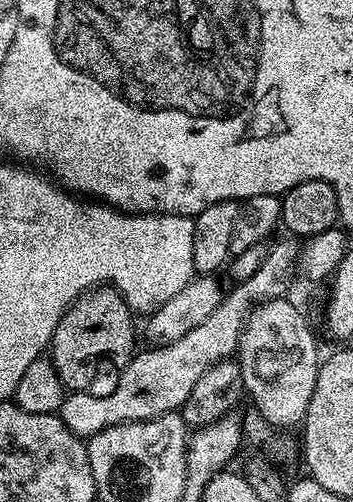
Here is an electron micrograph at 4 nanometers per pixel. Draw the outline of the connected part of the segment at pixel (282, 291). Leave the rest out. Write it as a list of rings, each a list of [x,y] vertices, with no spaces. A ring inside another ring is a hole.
[[[283,236],[279,243],[276,241],[269,256],[265,256],[265,264],[261,264],[261,268],[257,268],[249,280],[232,285],[205,324],[197,324],[197,328],[192,328],[169,345],[151,346],[132,355],[130,361],[120,369],[119,380],[112,392],[103,396],[96,392],[68,393],[58,412],[64,424],[78,438],[86,440],[119,423],[139,422],[178,411],[209,367],[230,359],[238,351],[239,338],[252,309],[261,302],[281,298],[288,293],[287,285],[291,277],[297,274],[299,247],[300,243],[291,236]]]

